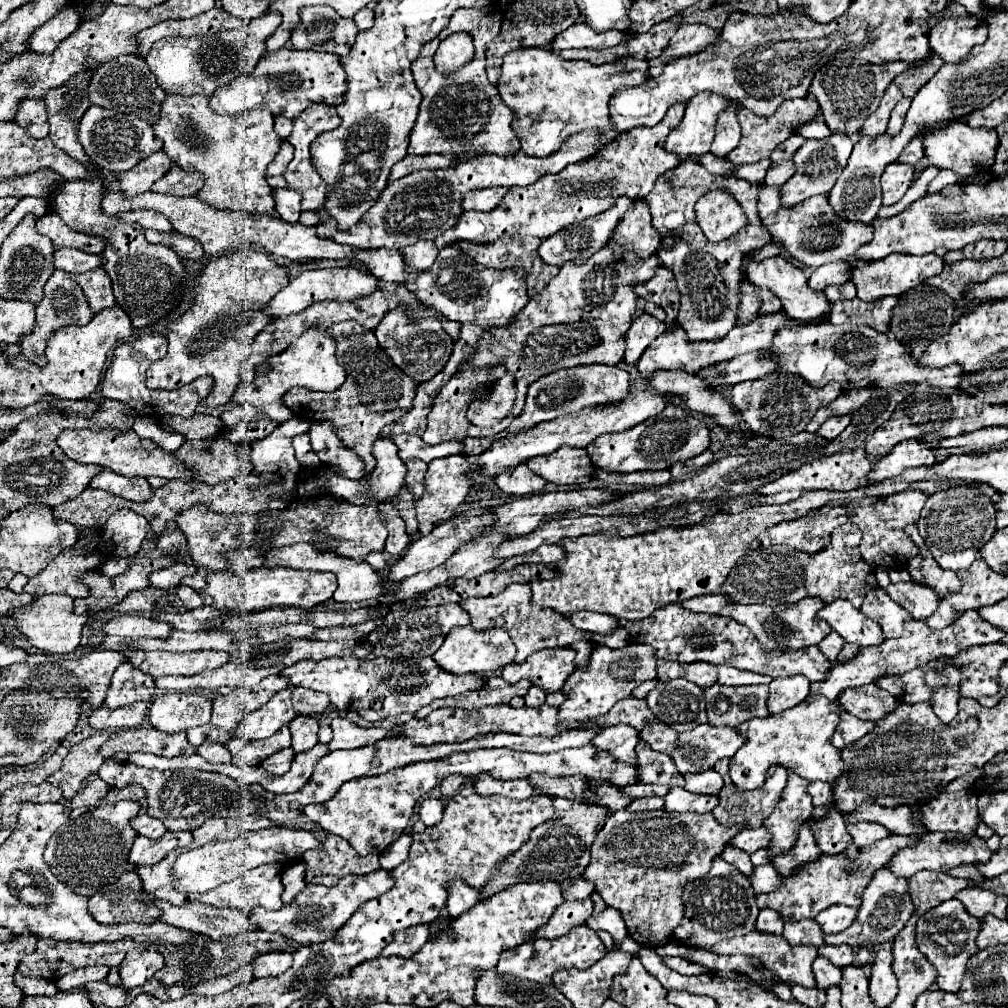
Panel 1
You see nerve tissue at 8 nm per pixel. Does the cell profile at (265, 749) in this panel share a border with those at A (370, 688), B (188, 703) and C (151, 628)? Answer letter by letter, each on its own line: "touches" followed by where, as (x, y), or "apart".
A: apart
B: apart
C: apart

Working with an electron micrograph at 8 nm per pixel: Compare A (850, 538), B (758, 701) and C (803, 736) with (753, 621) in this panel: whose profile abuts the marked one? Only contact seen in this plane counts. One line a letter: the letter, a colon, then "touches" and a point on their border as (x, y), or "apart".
A: touches (780, 603)
B: apart
C: apart

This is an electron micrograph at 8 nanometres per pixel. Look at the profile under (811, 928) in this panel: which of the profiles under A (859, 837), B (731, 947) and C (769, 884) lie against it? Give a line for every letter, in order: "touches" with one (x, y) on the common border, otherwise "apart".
A: apart
B: touches (797, 944)
C: apart

